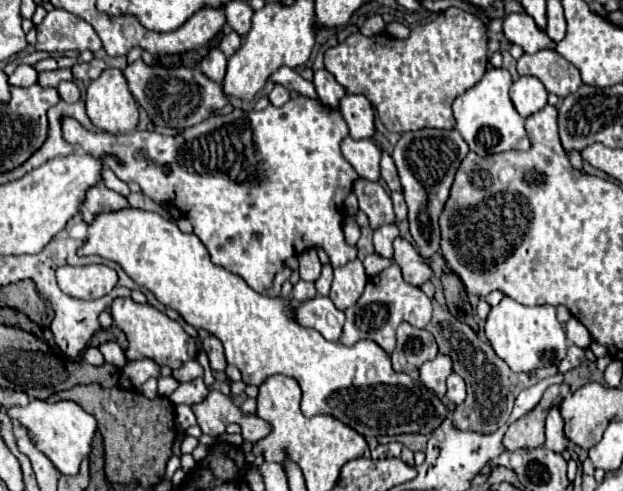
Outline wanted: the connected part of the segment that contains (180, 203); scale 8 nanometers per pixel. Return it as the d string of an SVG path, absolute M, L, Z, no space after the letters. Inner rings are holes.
M297 94L283 106L269 104L261 112L243 112L233 108L231 114L217 114L209 120L185 128L175 136L133 130L129 134L93 134L77 120L63 120L63 136L67 142L93 154L115 172L123 182L137 182L145 196L155 202L177 204L177 210L189 218L193 232L207 246L217 266L241 276L253 290L263 292L273 276L283 270L287 258L303 254L309 248L323 248L333 268L357 258L357 248L349 246L343 236L343 212L337 200L345 200L359 174L341 156L341 142L349 136L347 124L337 110L329 110L315 98ZM113 156L121 160L115 162Z

